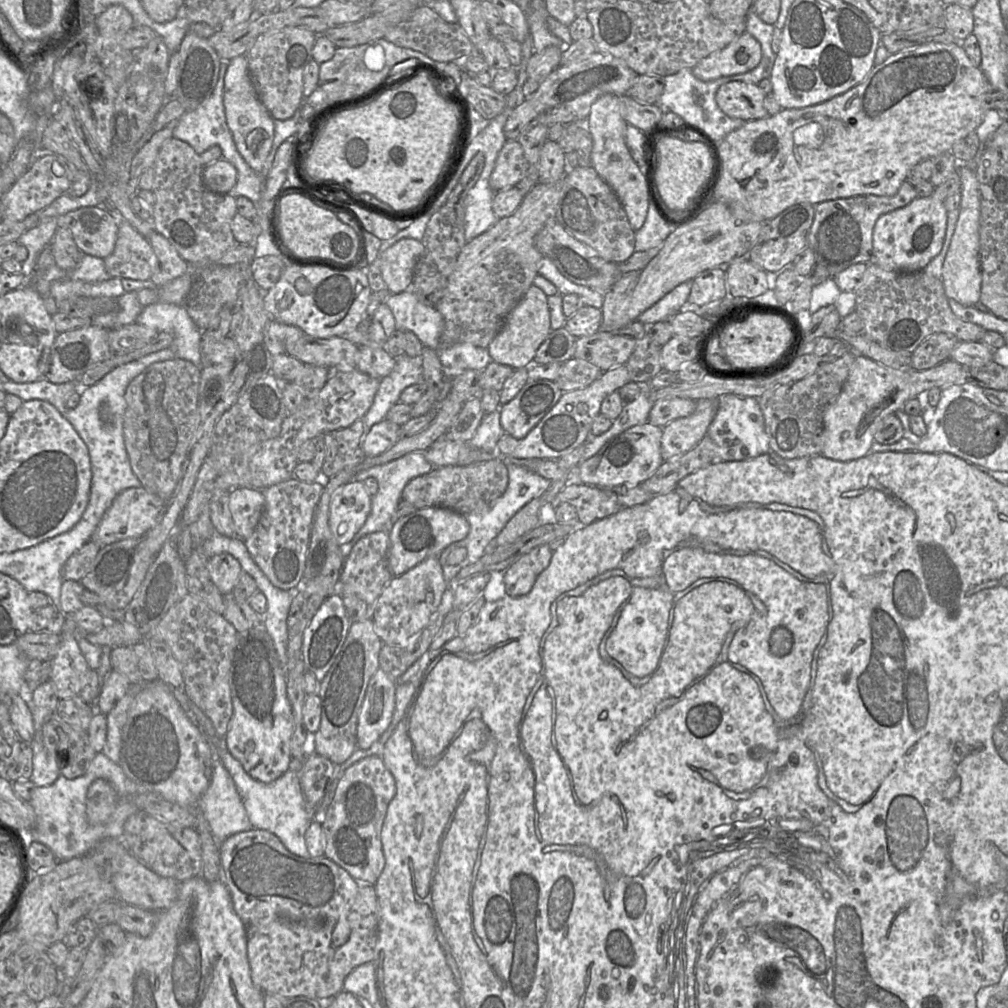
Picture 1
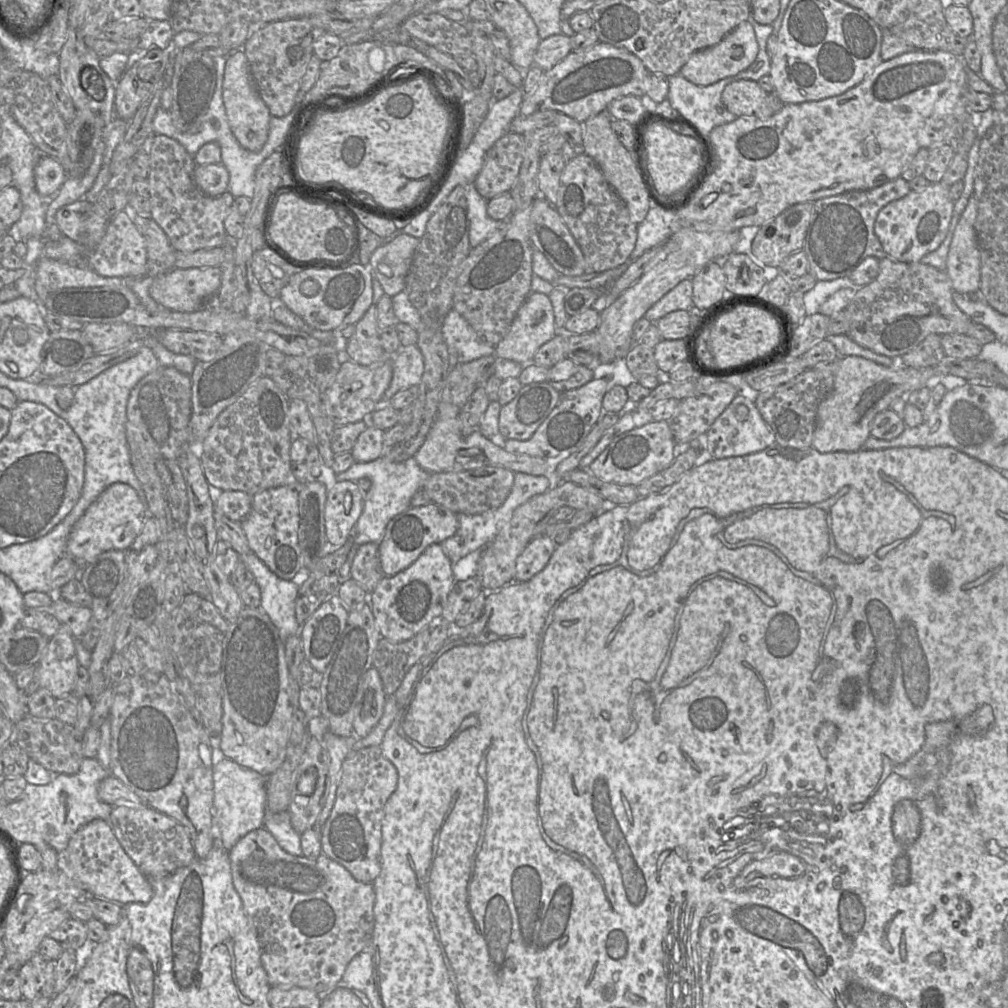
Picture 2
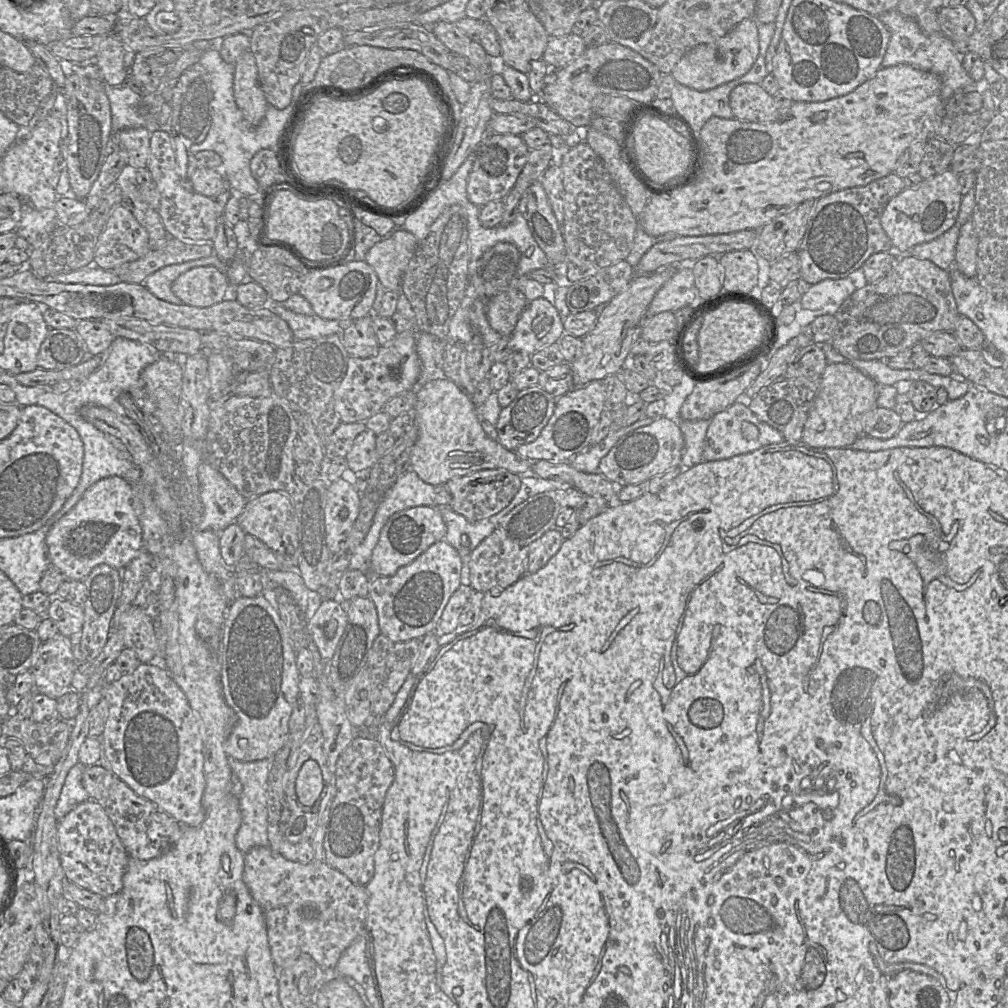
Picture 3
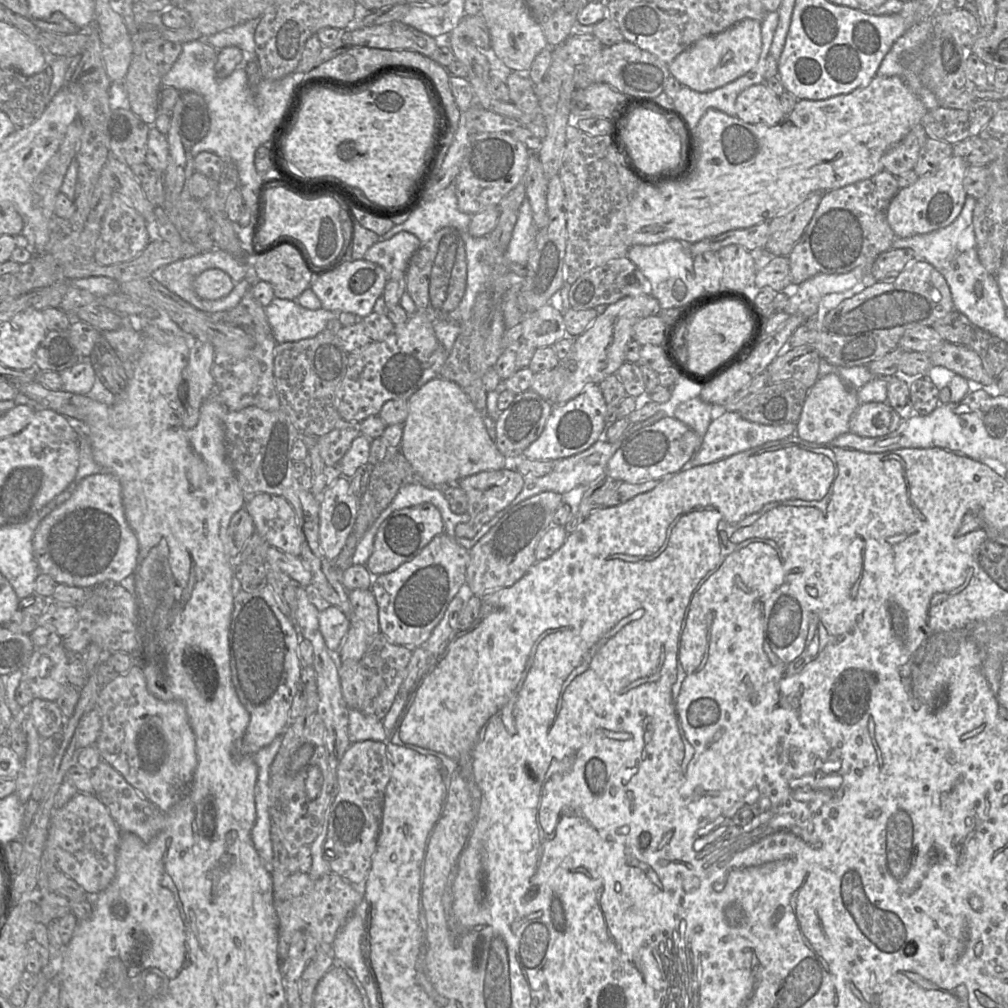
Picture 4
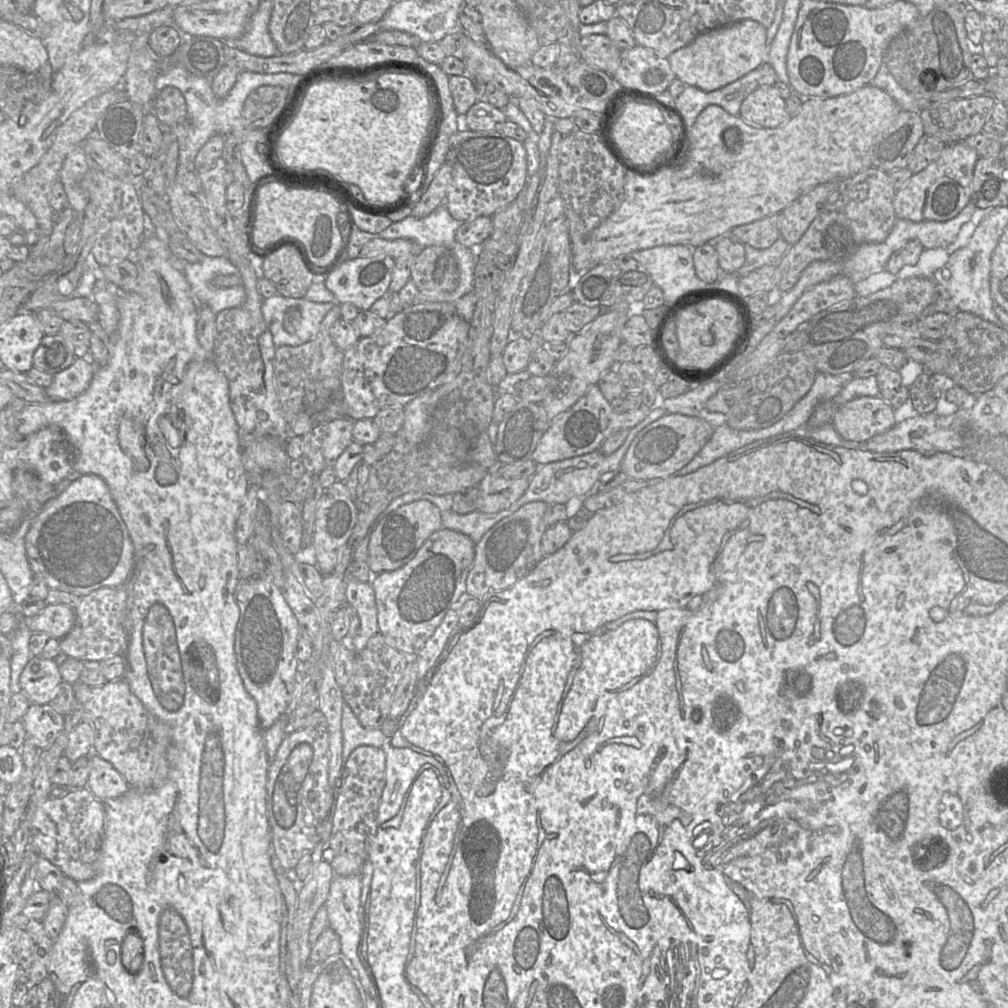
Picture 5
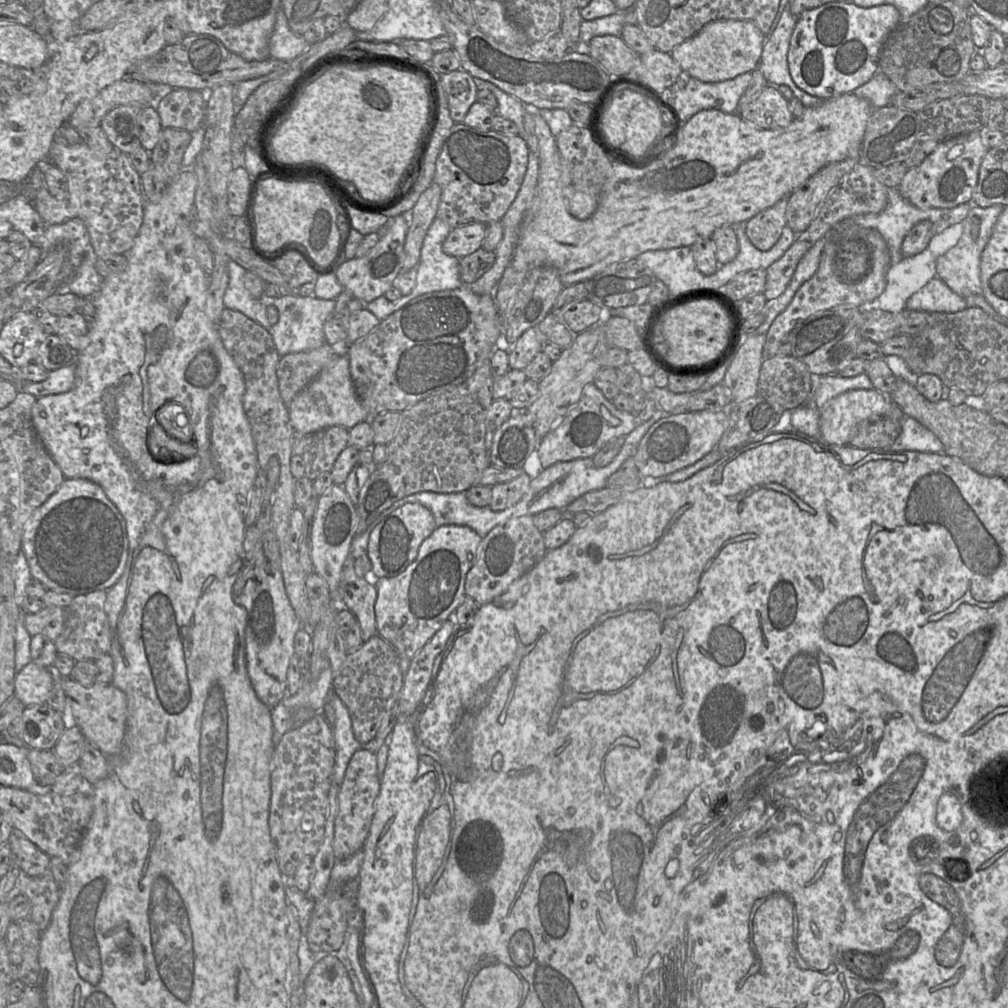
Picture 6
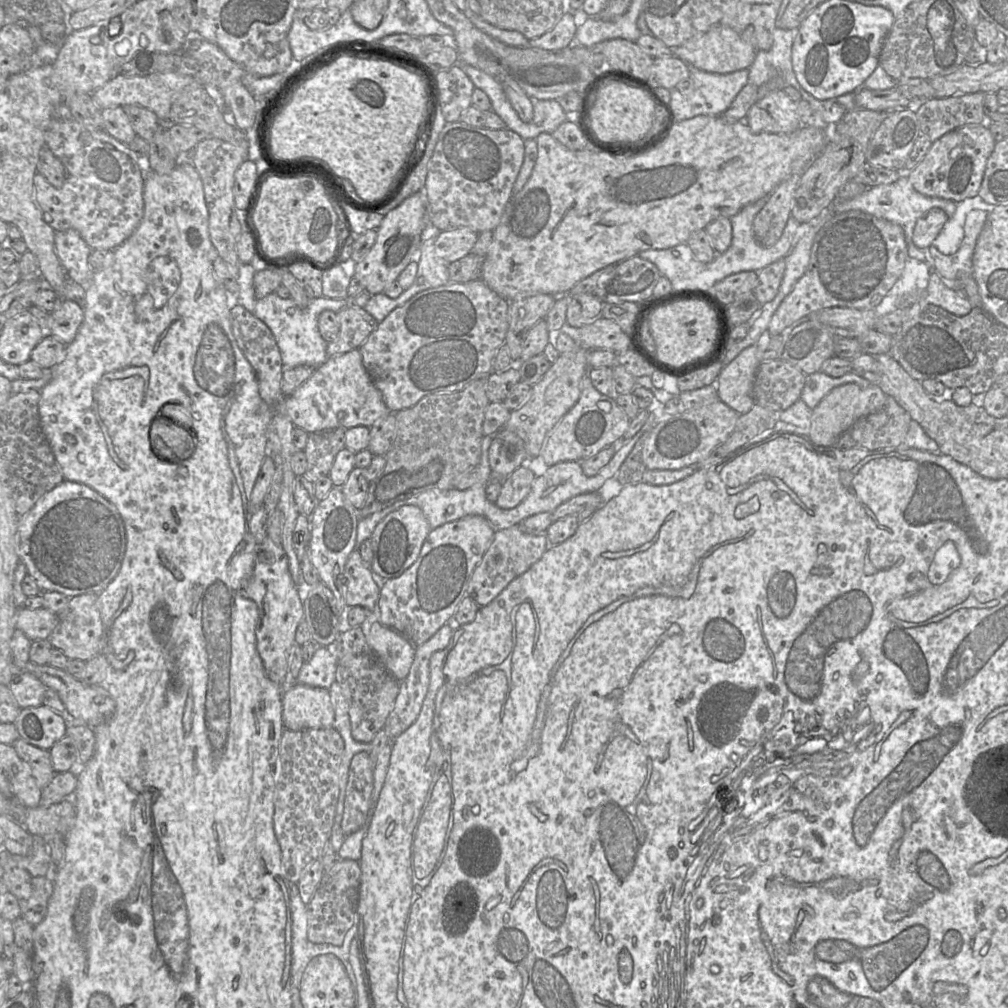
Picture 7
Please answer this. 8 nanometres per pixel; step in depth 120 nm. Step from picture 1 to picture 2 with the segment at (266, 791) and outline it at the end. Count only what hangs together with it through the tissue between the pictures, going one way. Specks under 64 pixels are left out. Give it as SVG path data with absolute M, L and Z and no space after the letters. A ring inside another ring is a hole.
M267 808L264 828L274 836L283 850L291 855L302 855L301 834L293 828L290 814L287 810L270 812Z

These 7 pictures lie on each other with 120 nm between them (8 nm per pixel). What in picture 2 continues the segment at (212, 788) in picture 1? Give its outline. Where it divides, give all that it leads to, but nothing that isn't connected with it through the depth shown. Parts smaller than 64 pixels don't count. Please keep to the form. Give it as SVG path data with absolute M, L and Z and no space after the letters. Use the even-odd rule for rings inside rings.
M214 740L213 750L213 818L214 827L219 831L223 845L230 851L235 844L249 832L264 827L267 809L267 777L238 765L225 757L218 740Z

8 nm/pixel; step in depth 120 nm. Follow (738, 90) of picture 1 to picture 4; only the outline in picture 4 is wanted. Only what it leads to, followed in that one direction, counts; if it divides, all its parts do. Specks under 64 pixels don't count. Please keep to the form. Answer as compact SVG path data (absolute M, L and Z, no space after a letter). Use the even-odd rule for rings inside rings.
M765 83L755 84L743 90L736 98L736 116L750 124L775 125L784 116L779 96Z

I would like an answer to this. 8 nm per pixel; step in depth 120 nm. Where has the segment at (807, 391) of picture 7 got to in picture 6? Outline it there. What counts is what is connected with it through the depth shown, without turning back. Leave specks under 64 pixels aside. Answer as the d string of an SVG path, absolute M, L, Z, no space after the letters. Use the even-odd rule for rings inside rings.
M865 373L855 377L842 377L837 374L814 376L810 399L806 404L820 410L829 400L844 392L873 388L870 378Z

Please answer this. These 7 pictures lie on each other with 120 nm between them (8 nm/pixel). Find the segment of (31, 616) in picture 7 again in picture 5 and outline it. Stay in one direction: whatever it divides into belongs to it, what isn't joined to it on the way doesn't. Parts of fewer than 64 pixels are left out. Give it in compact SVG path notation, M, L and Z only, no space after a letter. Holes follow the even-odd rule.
M46 604L40 613L26 619L32 633L44 632L61 639L74 626L75 610L65 604Z

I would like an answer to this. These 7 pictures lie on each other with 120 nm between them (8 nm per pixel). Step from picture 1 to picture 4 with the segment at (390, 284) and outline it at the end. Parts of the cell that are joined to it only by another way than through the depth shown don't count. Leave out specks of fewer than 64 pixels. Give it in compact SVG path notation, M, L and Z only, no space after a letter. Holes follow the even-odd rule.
M401 231L390 239L373 244L364 259L380 265L388 279L399 279L405 277L409 260L421 244L414 234Z

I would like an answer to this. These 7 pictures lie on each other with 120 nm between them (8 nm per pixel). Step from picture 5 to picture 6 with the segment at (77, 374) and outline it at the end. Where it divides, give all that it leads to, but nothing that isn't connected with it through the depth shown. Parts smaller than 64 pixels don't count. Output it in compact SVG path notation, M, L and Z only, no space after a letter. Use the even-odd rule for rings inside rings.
M69 364L55 371L50 371L48 378L42 382L25 382L21 392L36 398L70 391L76 381L75 364Z

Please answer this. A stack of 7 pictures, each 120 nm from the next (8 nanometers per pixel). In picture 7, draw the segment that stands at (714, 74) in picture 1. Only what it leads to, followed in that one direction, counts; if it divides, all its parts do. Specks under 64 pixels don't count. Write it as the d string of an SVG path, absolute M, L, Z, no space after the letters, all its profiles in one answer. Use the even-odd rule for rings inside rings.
M715 26L674 49L674 55L688 65L709 73L727 74L742 69L749 69L753 64L757 49L753 45L753 26L738 33L727 26Z

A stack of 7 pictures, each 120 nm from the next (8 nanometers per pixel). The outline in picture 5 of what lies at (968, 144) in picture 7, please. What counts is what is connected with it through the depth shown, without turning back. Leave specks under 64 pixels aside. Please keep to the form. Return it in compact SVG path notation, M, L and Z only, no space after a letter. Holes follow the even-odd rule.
M963 141L947 145L941 155L924 170L913 174L895 193L893 206L897 218L914 222L947 221L956 217L971 201L972 180L979 156Z

